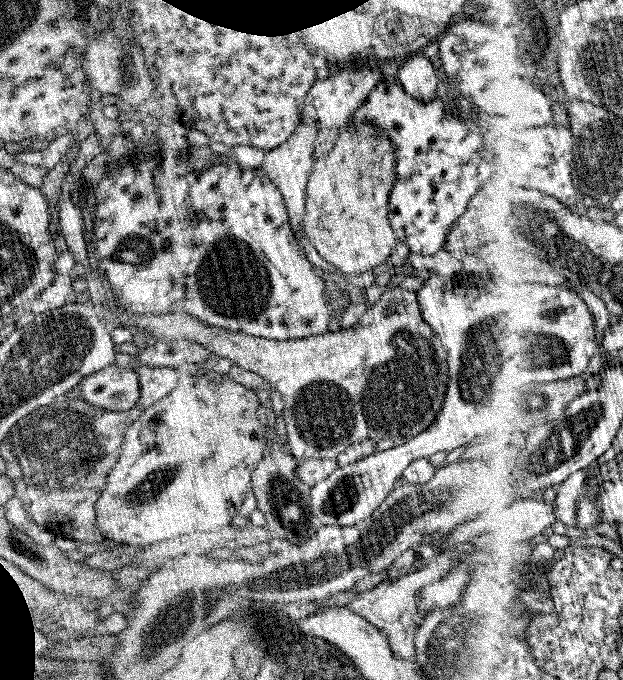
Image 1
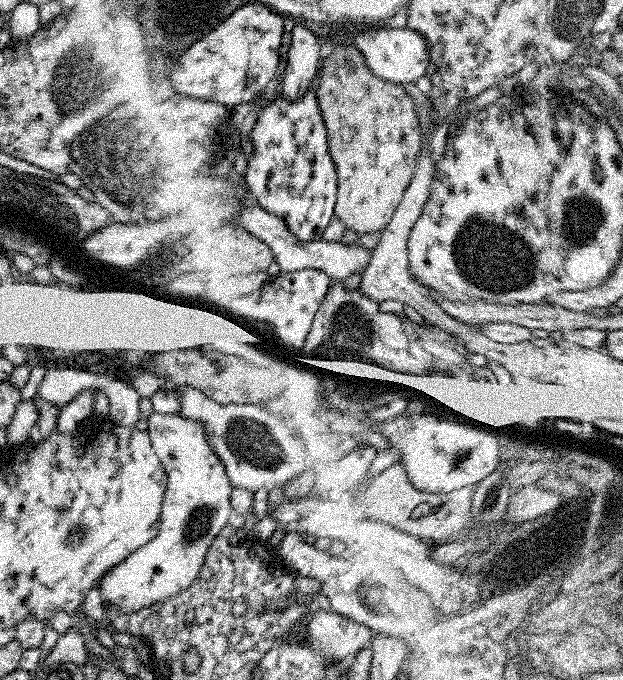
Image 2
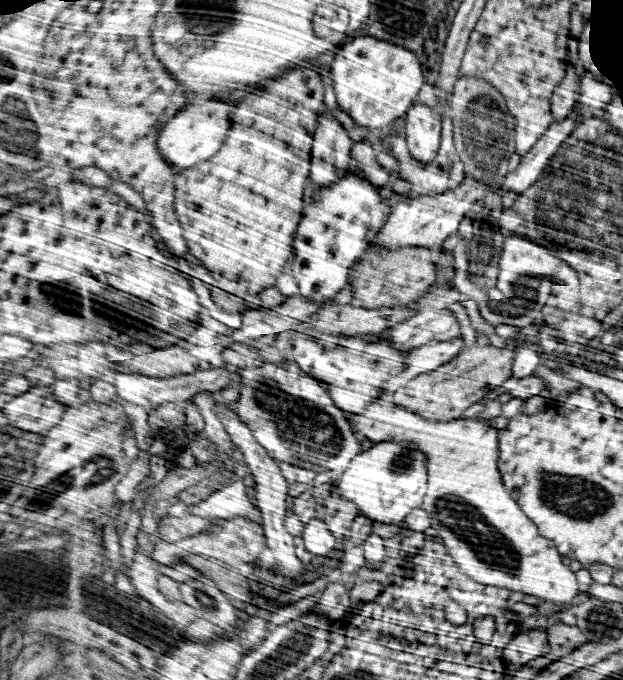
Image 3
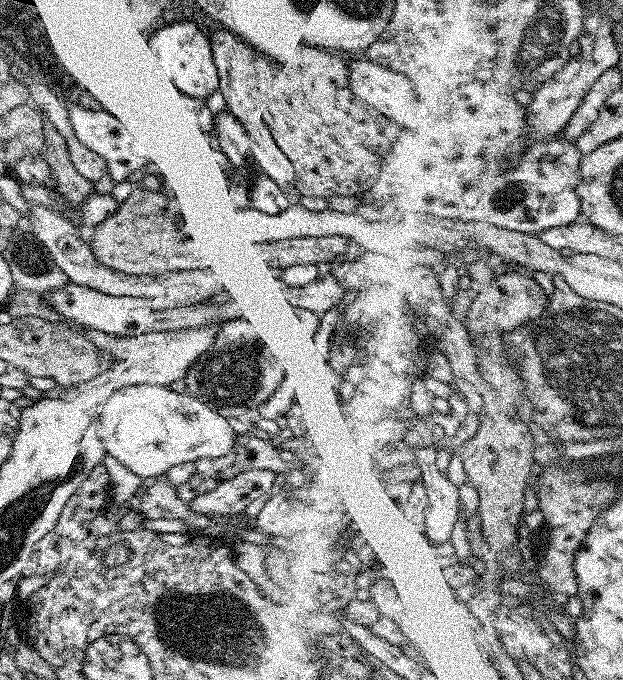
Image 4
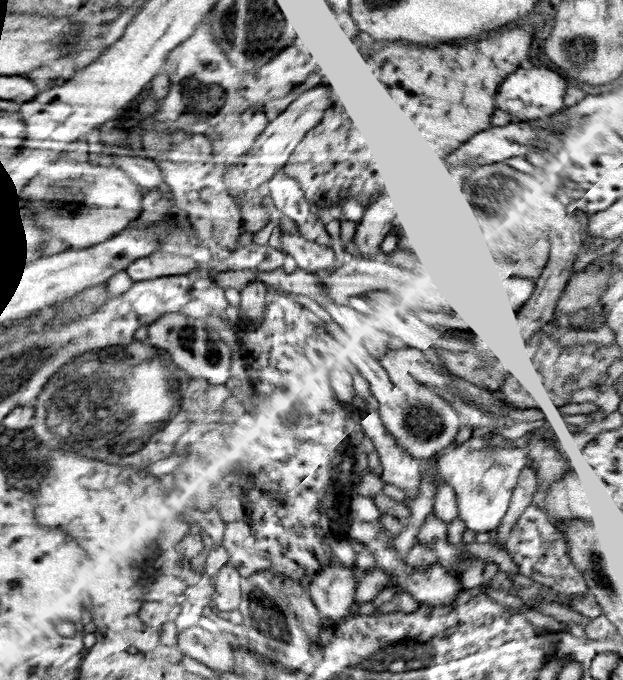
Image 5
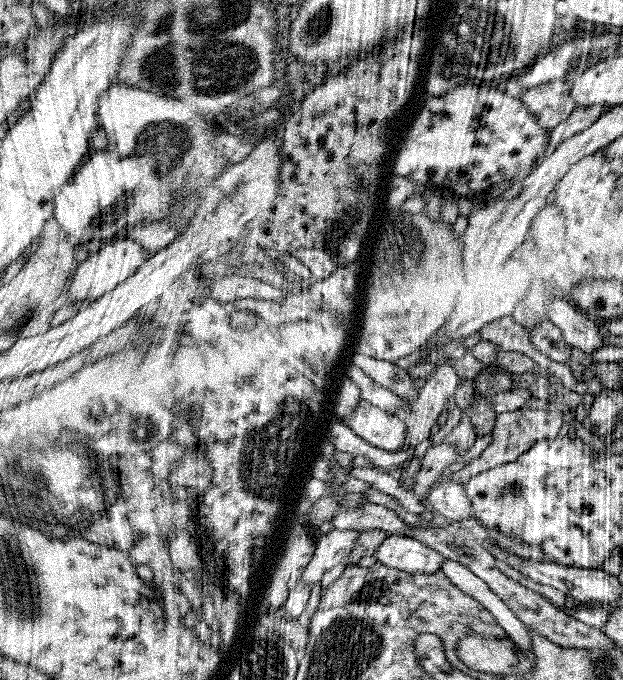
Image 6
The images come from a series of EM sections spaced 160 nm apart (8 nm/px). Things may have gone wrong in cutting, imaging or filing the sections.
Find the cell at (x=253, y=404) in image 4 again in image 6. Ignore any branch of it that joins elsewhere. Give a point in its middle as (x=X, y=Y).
(x=384, y=432)

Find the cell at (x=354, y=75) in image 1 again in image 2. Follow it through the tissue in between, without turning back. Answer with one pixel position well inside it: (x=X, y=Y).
(x=401, y=55)

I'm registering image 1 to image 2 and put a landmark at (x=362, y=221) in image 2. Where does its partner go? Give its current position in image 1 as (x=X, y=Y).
(x=357, y=254)

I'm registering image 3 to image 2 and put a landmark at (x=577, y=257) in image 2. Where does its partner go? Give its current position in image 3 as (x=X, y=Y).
(x=58, y=307)

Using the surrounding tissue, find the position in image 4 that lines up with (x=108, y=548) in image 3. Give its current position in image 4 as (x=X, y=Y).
(x=475, y=455)

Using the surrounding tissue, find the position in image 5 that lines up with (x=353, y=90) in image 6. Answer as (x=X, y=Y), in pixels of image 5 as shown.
(x=409, y=56)

